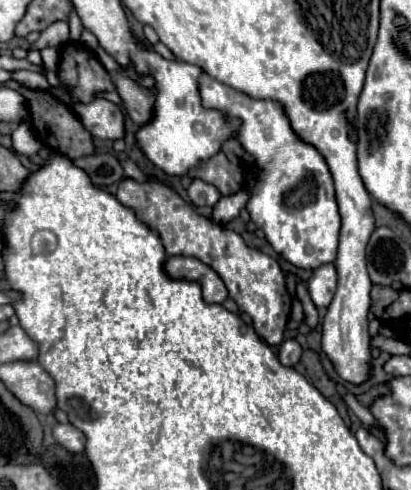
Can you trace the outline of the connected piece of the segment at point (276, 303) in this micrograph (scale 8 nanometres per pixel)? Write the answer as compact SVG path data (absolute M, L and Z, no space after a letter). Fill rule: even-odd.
M124 179L116 193L118 201L136 211L136 217L154 229L168 255L184 255L196 257L208 267L212 267L220 279L226 283L230 299L236 301L242 313L248 313L254 321L254 331L268 343L280 345L284 337L284 329L290 315L290 293L286 289L286 279L276 259L270 255L252 249L244 243L244 239L230 229L222 229L220 225L210 223L206 217L198 215L180 195L164 187L162 183L136 183L132 179Z

